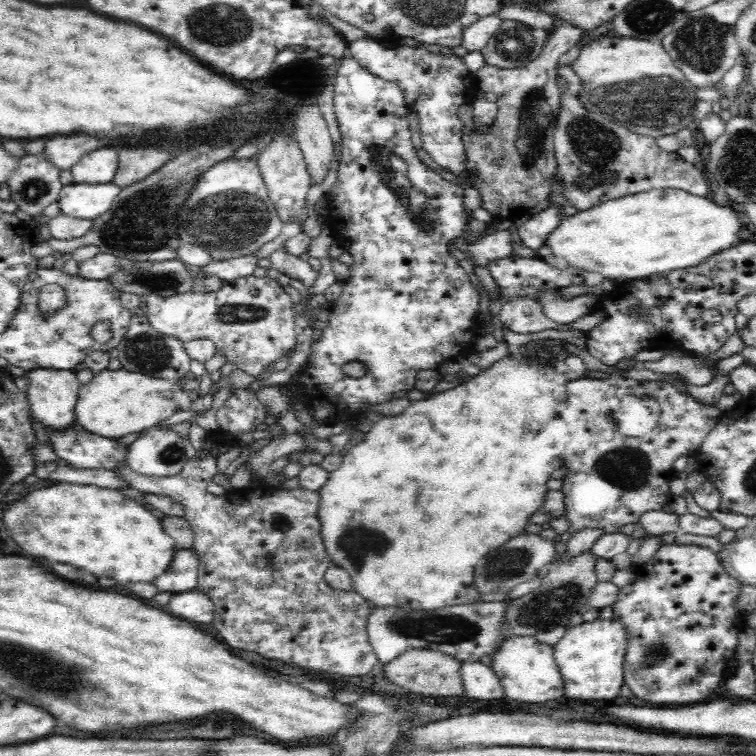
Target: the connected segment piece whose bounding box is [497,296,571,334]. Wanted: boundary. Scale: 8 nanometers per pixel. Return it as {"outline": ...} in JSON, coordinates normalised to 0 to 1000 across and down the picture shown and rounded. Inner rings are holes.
{"outline":[[[680,394],[665,398],[657,421],[663,431],[683,442],[706,442],[716,437],[753,437],[753,429],[735,429],[728,423],[705,394]]]}

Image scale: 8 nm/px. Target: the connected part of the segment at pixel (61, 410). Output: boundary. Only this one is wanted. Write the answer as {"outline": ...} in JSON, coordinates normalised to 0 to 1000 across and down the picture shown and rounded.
{"outline":[[[45,488],[37,491],[37,516],[33,519],[42,552],[62,567],[85,569],[99,562],[98,538],[107,508],[99,491],[74,491],[67,488]]]}

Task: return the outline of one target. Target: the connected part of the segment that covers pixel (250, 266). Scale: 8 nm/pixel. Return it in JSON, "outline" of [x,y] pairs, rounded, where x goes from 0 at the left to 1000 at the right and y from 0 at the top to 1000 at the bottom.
{"outline":[[[336,337],[313,339],[302,344],[278,345],[278,349],[267,352],[265,358],[270,366],[287,365],[295,373],[312,372],[317,368],[335,364],[341,354],[341,340]]]}

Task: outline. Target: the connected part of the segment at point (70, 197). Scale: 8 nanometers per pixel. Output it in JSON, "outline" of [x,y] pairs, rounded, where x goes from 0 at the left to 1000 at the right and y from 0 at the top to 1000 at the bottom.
{"outline":[[[101,243],[82,247],[75,267],[87,286],[122,291],[142,280],[157,259],[160,249],[152,243]]]}

